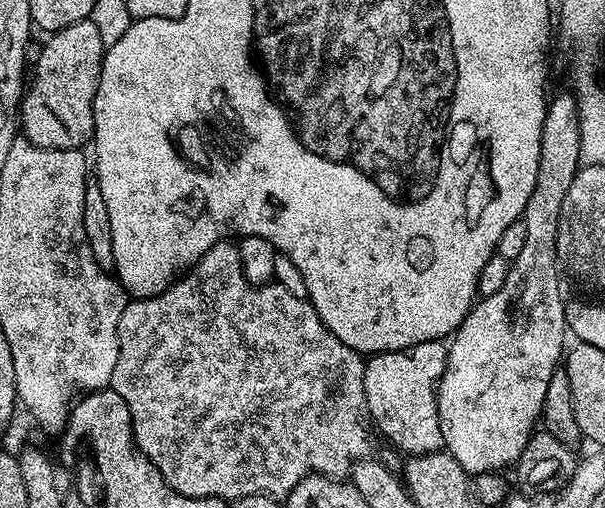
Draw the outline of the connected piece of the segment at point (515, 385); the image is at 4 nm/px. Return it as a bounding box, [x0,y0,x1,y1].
[437,92,582,476]

